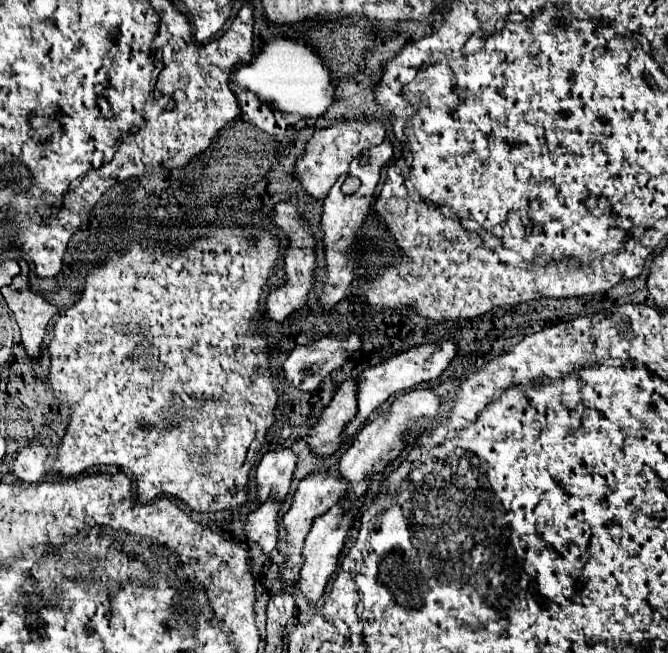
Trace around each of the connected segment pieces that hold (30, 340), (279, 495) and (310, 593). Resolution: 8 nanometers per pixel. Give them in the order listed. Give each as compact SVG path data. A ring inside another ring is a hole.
M25 261L19 265L19 277L15 277L9 287L3 287L1 295L17 319L21 331L21 345L25 347L27 357L31 361L39 361L41 343L45 339L51 317L57 313L57 307L45 301L41 295L29 291L29 281L25 279L29 273L29 265Z
M275 449L263 455L255 473L255 481L259 485L257 487L259 503L265 503L269 497L277 501L285 499L295 465L297 465L297 455L291 449Z
M347 499L339 501L339 503L335 505L335 509L329 509L327 515L317 517L317 519L313 521L313 527L311 527L311 531L309 531L309 535L307 535L307 539L305 539L303 551L301 551L301 553L303 553L303 567L301 567L301 571L299 571L299 583L297 583L297 587L299 587L299 591L309 599L311 605L315 605L315 603L323 597L325 585L327 585L331 573L333 573L335 567L337 567L337 559L339 559L339 553L341 553L341 549L343 549L345 535L347 535L347 531L349 531L349 527L351 527L351 521L353 521L357 509L361 507L361 499L359 499L347 513L343 513L343 505L347 505Z

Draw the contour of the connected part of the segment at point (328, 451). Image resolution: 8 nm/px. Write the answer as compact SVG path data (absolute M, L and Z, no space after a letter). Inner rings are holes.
M347 379L337 389L333 401L325 407L317 425L309 431L307 445L309 451L323 459L331 457L341 447L341 431L351 417L357 413L357 397L355 397L355 379Z

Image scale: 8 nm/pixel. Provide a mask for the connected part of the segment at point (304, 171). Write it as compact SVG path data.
M369 119L341 121L339 125L317 129L313 137L305 143L305 151L299 157L299 163L295 163L295 177L299 179L307 195L311 195L313 199L325 199L335 181L349 171L349 163L355 157L365 155L373 145L379 145L383 139L385 139L383 123Z

